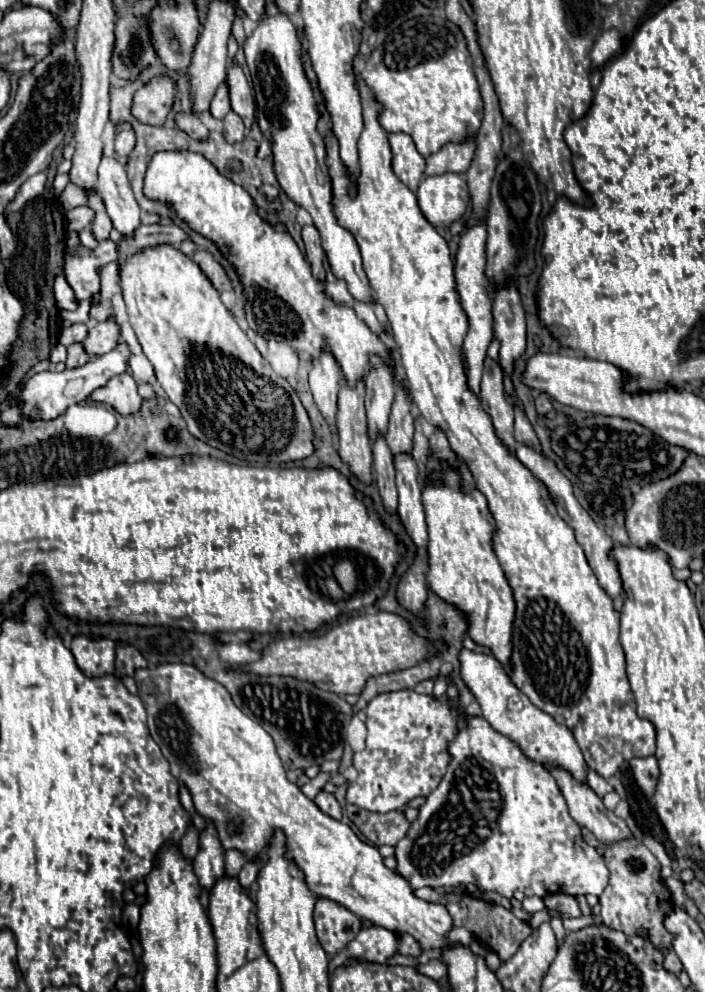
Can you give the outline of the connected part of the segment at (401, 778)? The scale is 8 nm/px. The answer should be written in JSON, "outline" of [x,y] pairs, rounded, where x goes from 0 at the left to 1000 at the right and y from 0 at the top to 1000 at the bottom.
{"outline":[[[565,696],[533,702],[519,714],[519,756],[502,760],[508,784],[494,790],[491,808],[508,815],[548,821],[573,815],[582,806],[610,802],[624,790],[635,768],[635,750],[658,732],[658,726],[616,702],[599,702],[587,696]]]}

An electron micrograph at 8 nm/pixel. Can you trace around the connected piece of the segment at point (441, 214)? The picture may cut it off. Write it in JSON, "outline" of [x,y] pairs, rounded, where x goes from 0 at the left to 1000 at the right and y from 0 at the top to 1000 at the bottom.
{"outline":[[[652,175],[604,177],[590,192],[593,208],[613,228],[638,228],[652,222],[664,198],[664,185]]]}

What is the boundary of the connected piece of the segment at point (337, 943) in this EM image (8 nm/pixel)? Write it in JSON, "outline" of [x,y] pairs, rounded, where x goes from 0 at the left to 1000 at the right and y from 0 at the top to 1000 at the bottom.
{"outline":[[[454,905],[448,909],[445,929],[451,948],[462,962],[482,960],[494,954],[494,950],[505,946],[505,940],[511,940],[511,925],[488,913],[462,905]]]}

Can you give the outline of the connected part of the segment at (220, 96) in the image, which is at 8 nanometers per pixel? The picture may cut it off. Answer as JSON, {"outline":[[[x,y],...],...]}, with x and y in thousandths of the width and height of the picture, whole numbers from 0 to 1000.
{"outline":[[[312,85],[306,91],[301,103],[298,103],[298,113],[304,119],[318,119],[326,113],[326,101],[323,101],[323,85]]]}

